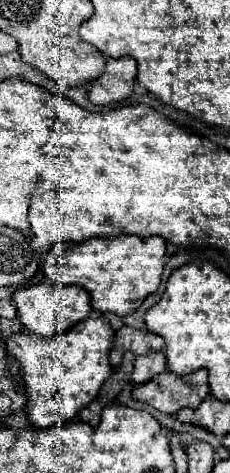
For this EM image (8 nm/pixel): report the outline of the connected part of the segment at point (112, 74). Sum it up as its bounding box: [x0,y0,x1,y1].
[89,58,137,106]

